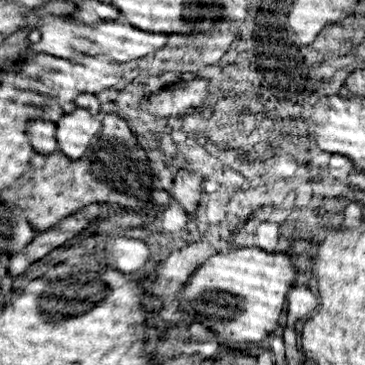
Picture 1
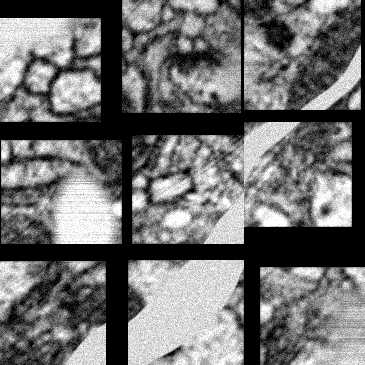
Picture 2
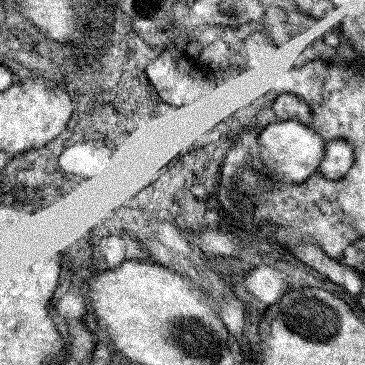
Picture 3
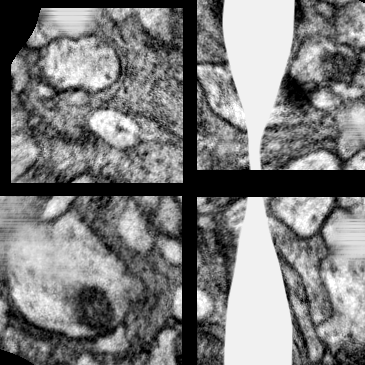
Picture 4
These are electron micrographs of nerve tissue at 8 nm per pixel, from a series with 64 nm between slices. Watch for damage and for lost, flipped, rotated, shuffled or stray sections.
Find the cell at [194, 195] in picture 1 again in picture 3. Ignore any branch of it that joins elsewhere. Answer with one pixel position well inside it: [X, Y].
[194, 213]

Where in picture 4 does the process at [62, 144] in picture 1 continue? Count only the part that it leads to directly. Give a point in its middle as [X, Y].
[306, 204]

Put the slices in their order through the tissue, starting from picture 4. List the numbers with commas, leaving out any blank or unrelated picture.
4, 3, 2, 1

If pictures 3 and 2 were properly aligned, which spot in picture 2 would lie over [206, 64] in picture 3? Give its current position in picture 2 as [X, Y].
[180, 49]

